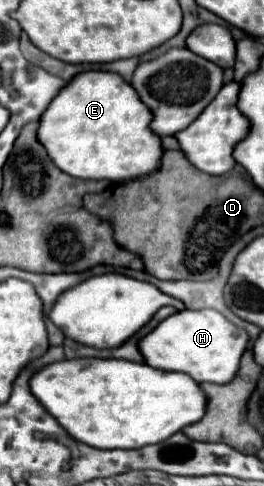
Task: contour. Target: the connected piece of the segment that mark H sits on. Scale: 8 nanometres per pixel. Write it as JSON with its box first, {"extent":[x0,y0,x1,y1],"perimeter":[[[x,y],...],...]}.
{"extent":[138,309,248,383],"perimeter":[[[184,309],[160,321],[158,327],[140,339],[138,349],[150,367],[186,373],[196,383],[230,383],[238,371],[238,361],[246,351],[246,345],[248,333],[232,325],[222,313],[214,309]]]}

